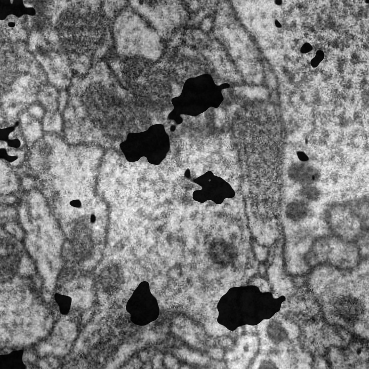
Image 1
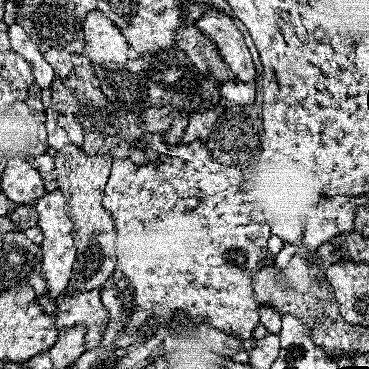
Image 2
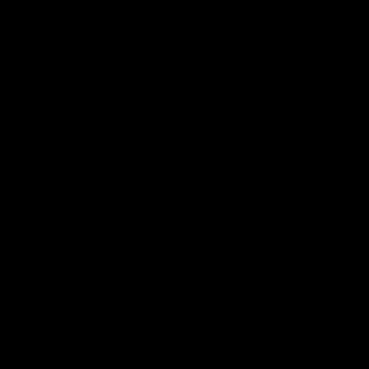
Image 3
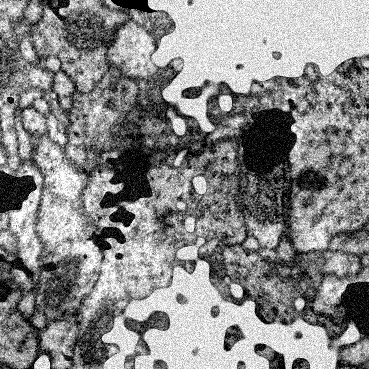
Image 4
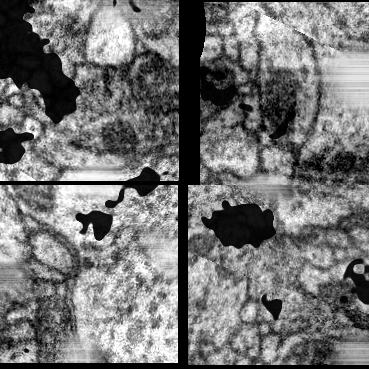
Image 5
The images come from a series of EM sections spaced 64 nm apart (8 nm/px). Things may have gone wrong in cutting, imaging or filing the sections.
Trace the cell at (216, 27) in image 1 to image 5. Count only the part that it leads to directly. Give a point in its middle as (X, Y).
(46, 248)

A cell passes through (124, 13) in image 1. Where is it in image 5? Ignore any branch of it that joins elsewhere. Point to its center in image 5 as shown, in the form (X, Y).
(109, 37)

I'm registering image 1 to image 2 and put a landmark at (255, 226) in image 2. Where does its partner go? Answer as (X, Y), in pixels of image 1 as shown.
(237, 227)

